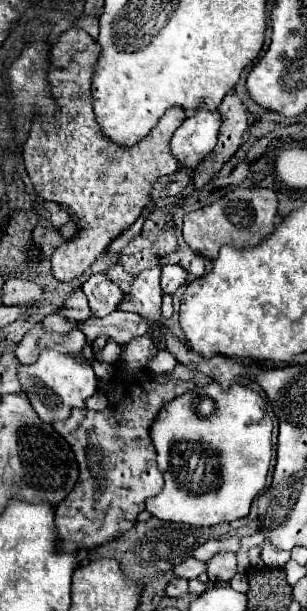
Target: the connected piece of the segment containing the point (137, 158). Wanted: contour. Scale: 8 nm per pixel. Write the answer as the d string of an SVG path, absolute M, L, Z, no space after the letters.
M71 27L59 37L51 49L49 69L51 93L57 99L57 117L33 123L23 147L25 169L35 193L45 201L55 201L69 209L81 223L81 229L57 247L51 257L51 275L61 283L69 283L89 271L111 241L129 229L149 205L155 181L179 169L169 141L187 117L183 107L167 109L157 127L133 147L117 145L103 135L99 123L95 123L91 95L91 79L101 53L99 49L99 43L79 27Z

